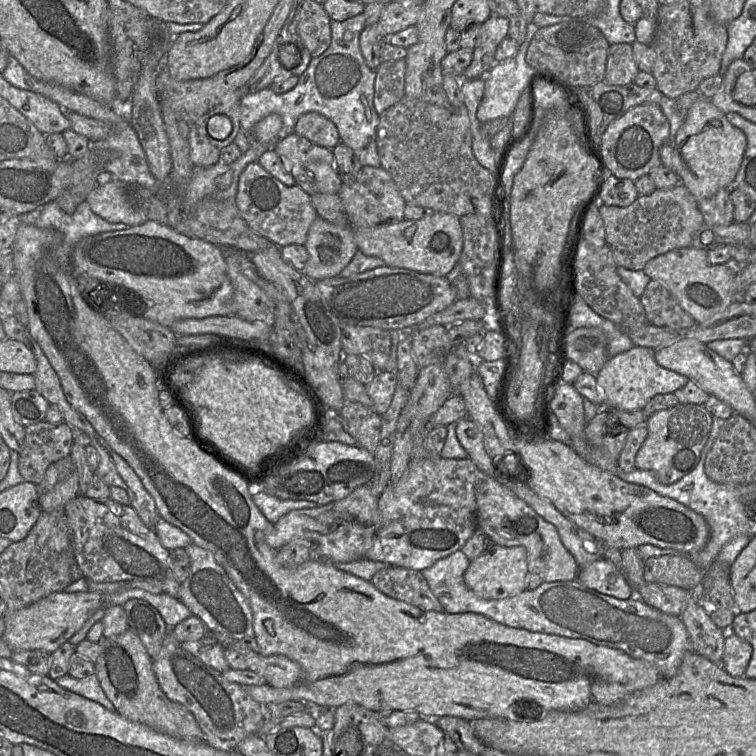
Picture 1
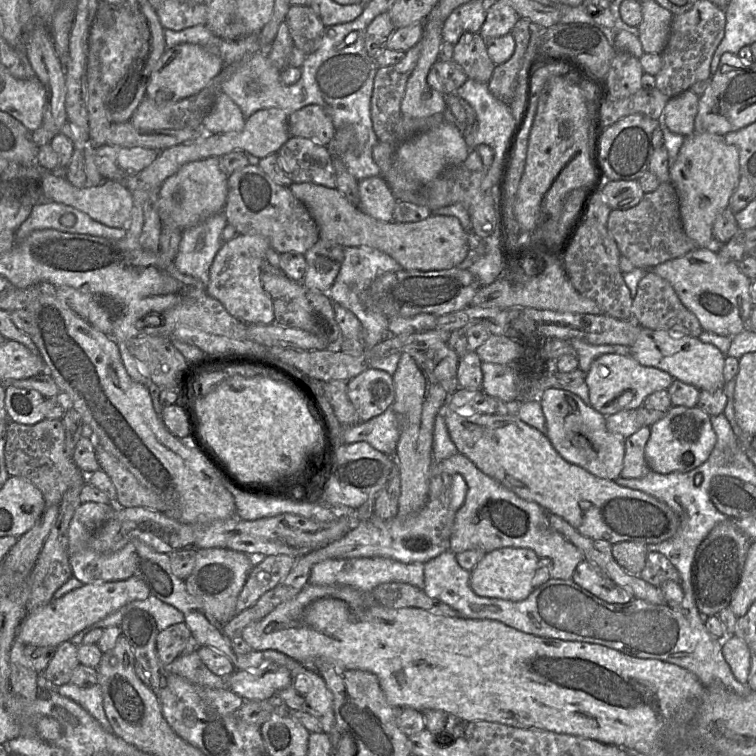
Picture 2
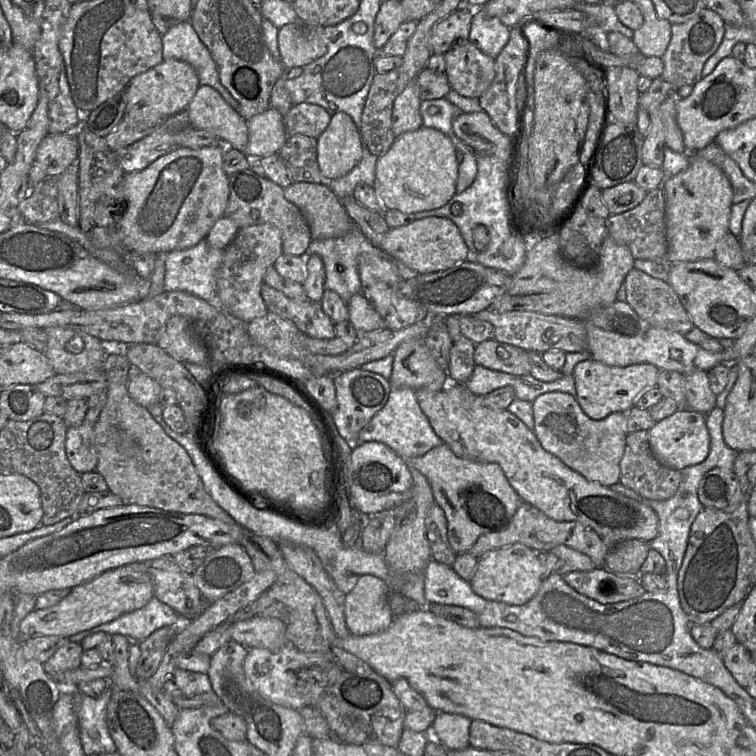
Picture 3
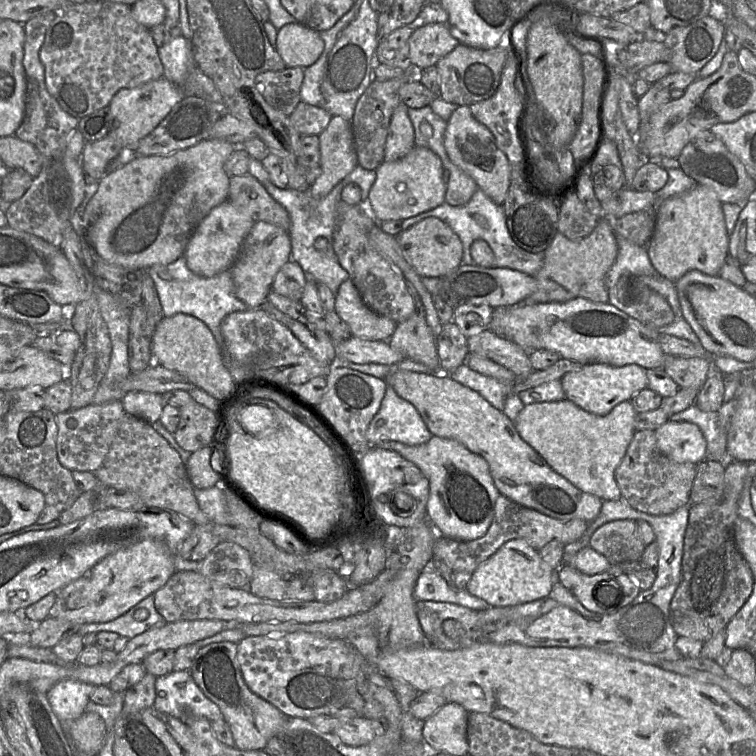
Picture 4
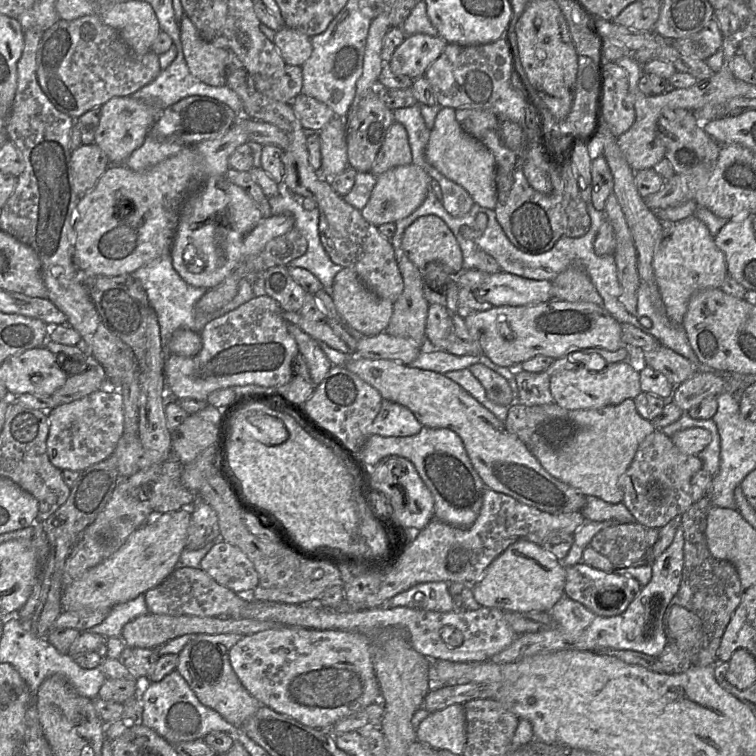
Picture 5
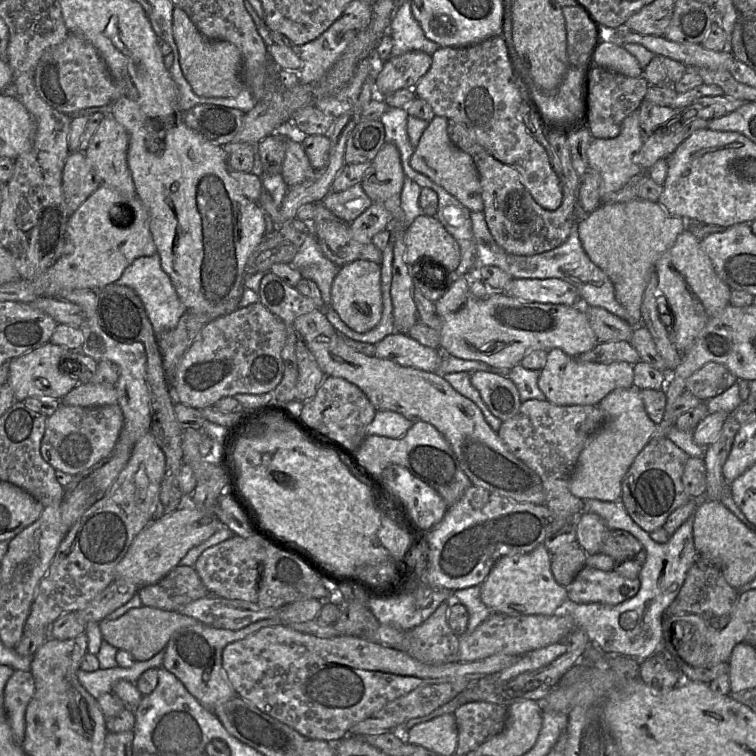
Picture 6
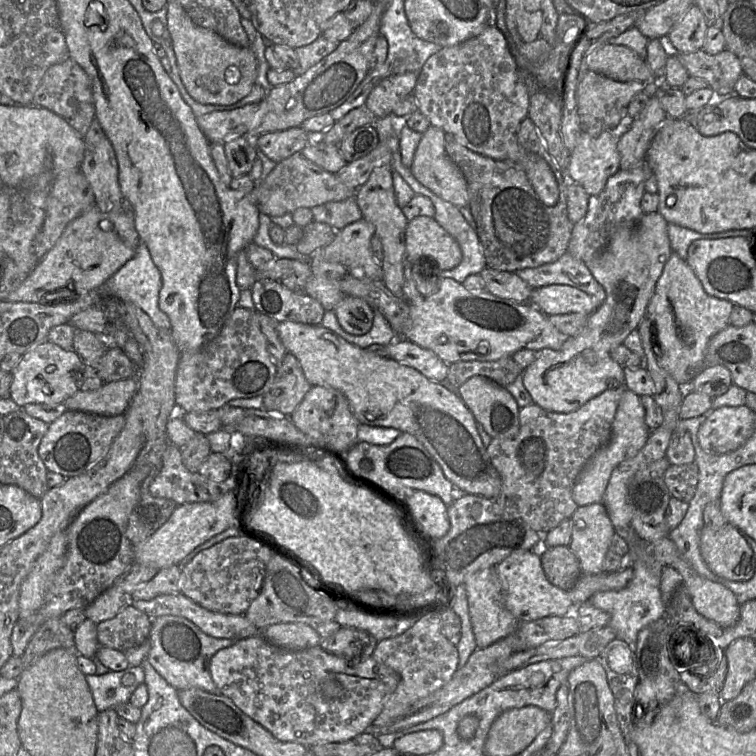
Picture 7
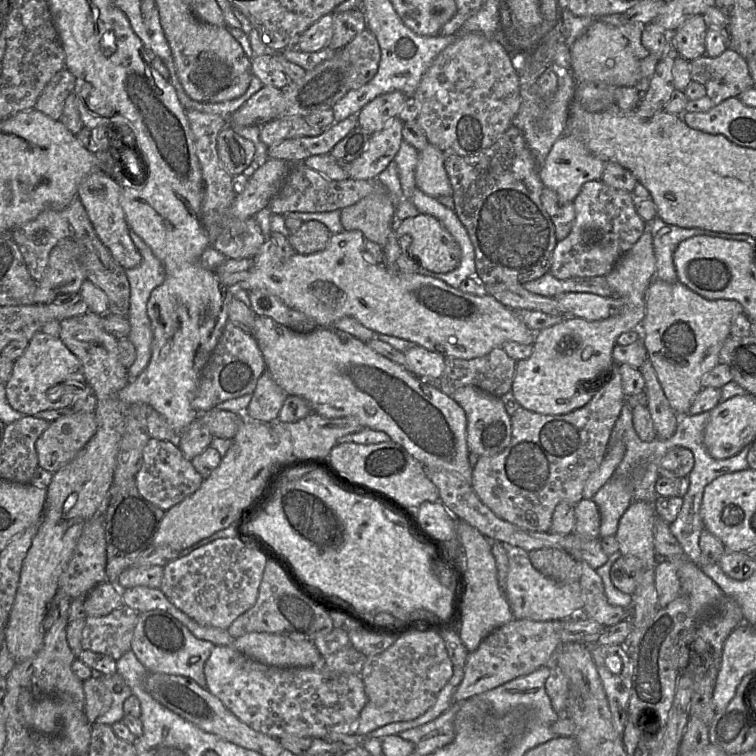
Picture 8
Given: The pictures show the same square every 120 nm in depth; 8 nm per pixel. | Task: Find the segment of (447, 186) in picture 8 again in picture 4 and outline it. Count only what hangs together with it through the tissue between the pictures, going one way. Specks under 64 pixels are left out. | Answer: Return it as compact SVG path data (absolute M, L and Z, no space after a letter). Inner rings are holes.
M457 106L450 118L443 138L450 161L474 179L495 203L502 205L510 185L511 166L505 153L496 144L492 132L472 115L469 106Z

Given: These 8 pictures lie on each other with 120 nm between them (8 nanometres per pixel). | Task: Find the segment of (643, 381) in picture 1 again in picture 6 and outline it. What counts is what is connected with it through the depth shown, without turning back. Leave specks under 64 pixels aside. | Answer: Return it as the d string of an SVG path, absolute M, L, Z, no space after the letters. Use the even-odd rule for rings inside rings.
M553 348L547 352L546 364L539 371L538 387L545 395L546 400L555 405L598 405L612 391L633 386L633 366L624 361L582 362L558 348Z

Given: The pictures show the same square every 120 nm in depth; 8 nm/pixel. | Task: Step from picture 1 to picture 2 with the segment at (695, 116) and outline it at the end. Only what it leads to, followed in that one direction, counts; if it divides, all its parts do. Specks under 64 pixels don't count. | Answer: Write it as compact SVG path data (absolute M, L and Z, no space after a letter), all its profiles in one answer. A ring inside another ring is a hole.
M705 132L684 137L677 158L669 169L670 182L678 197L681 222L686 235L695 242L696 247L717 253L723 244L715 241L713 224L718 214L728 207L739 183L739 152L736 146L725 142L724 135Z

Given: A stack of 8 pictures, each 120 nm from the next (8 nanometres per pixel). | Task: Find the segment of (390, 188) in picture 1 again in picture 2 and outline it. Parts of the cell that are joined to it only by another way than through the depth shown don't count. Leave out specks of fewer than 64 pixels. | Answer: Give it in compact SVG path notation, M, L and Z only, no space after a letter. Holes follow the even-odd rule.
M382 176L358 181L358 192L361 211L380 221L393 221L393 210L397 200Z

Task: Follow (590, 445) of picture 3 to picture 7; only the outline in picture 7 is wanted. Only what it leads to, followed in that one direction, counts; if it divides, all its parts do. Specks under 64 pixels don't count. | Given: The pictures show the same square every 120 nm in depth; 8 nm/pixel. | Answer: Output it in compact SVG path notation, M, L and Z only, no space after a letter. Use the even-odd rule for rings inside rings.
M625 388L612 424L609 441L602 446L587 462L578 475L573 488L572 497L578 506L601 503L613 470L623 461L633 457L645 445L651 429L645 422L645 408L640 396Z

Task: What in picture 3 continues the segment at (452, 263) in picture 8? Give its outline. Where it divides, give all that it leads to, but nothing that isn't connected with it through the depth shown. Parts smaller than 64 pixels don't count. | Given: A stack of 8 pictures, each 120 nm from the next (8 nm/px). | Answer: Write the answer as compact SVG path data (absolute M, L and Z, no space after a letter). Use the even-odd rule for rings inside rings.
M443 217L422 218L408 225L390 228L378 247L419 274L449 269L466 261L469 255L469 249L458 227Z

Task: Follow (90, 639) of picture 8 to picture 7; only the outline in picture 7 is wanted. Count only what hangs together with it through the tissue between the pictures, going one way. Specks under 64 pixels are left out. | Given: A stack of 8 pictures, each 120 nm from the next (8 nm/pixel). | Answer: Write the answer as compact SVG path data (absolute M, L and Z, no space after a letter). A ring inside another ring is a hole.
M133 606L124 607L115 617L97 624L100 647L124 652L149 637L152 619Z

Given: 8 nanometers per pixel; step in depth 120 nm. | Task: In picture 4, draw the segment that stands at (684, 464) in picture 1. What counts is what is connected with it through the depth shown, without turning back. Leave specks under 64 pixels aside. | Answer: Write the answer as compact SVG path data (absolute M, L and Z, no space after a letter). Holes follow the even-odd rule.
M668 420L655 433L659 449L676 462L698 464L706 458L707 441L695 423Z

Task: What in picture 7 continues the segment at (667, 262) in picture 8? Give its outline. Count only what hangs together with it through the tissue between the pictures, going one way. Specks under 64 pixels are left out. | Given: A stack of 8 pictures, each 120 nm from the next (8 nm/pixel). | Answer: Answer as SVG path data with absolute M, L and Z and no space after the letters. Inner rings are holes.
M668 223L667 230L672 251L677 253L684 260L687 258L687 251L689 246L695 240L719 239L736 236L743 236L749 238L750 240L753 236L753 231L748 230L728 230L725 232L703 234L673 223Z

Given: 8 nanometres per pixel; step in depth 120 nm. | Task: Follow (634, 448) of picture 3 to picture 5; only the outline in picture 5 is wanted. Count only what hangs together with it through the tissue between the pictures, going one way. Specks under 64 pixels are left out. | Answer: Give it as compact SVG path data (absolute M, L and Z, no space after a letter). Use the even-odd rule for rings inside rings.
M656 429L642 441L632 463L619 478L622 502L637 523L645 528L661 528L673 518L681 517L694 503L691 479L702 467L703 463L697 455L681 452L668 435Z

